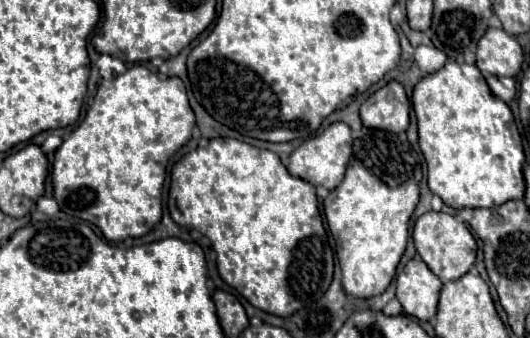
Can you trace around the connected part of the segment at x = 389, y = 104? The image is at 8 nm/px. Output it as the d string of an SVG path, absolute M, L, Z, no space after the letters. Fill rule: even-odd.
M391 81L377 89L363 105L361 119L365 127L401 133L409 127L409 99L401 83Z

